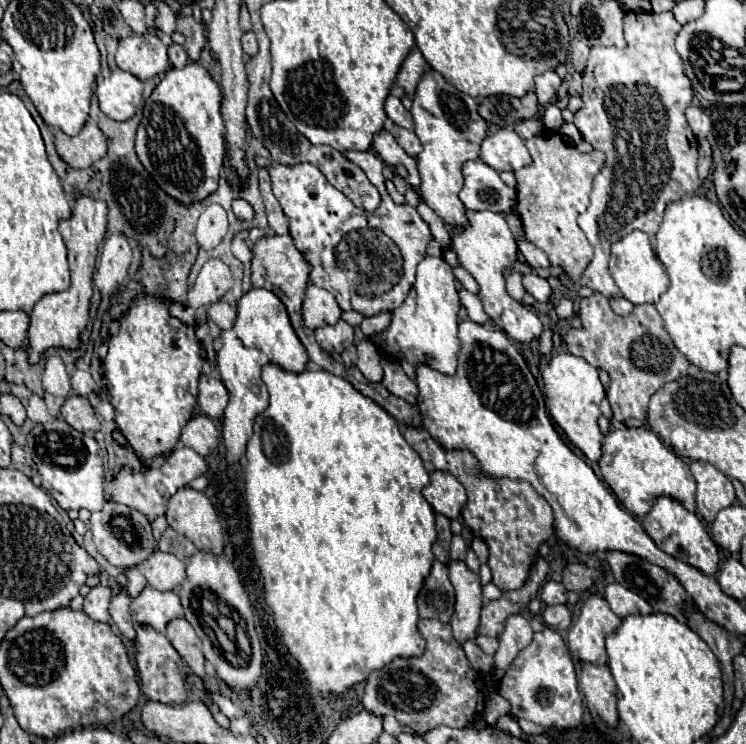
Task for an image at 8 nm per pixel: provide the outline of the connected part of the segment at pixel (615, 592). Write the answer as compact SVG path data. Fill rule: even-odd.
M617 582L607 586L605 598L607 598L611 610L621 618L625 618L629 614L651 614L653 612L651 604L645 598L637 596L635 592L631 592L629 588L625 588Z

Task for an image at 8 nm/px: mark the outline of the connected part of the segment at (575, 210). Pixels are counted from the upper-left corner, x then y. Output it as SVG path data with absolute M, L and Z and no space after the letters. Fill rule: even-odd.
M559 132L537 134L525 140L533 162L515 172L517 178L517 210L523 222L527 242L541 248L553 266L563 266L571 280L579 280L583 270L593 258L593 248L587 236L577 226L577 216L587 210L593 176L605 162L603 152L579 152L573 144L565 142Z

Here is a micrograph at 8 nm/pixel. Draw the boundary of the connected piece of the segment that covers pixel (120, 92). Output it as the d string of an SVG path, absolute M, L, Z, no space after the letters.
M115 70L109 78L101 80L97 86L99 108L111 120L117 122L129 120L143 104L141 92L143 92L141 80L137 80L129 72Z

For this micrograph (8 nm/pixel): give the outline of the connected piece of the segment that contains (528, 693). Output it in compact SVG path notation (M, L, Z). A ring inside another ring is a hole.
M545 628L533 634L533 642L523 648L497 684L497 694L511 702L515 718L525 718L545 728L577 728L583 716L583 700L577 688L575 666L563 638Z

